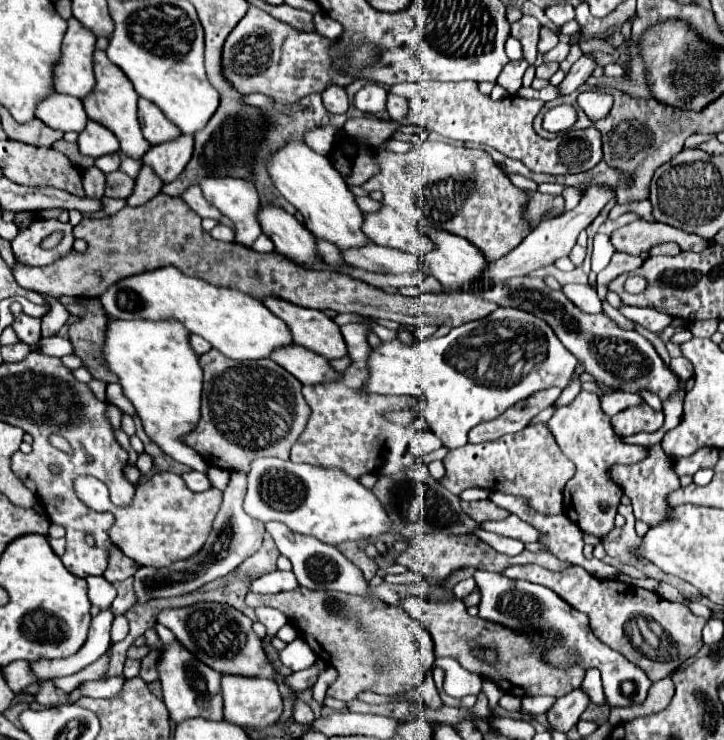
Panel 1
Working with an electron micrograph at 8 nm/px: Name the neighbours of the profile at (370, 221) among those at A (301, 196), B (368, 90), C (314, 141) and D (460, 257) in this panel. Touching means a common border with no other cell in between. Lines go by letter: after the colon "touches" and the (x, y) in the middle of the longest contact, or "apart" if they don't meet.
A: touches (362, 230)
B: apart
C: apart
D: touches (428, 240)

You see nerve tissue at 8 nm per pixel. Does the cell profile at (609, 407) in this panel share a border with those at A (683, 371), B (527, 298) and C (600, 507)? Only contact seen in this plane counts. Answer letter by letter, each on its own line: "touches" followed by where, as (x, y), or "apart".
A: apart
B: touches (624, 391)
C: touches (603, 410)

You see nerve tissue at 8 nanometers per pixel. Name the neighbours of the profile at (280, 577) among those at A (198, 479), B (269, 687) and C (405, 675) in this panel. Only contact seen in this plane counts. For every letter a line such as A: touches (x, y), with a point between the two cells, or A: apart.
A: apart
B: apart
C: touches (275, 592)

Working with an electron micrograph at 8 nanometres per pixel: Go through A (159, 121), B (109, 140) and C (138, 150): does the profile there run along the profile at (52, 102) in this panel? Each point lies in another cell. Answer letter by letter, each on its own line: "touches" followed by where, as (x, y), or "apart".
A: apart
B: touches (85, 126)
C: touches (84, 109)

